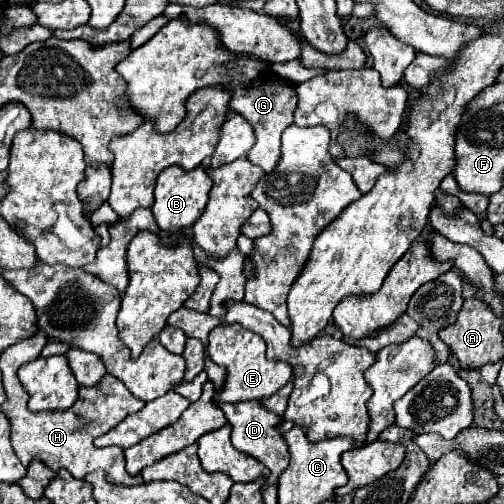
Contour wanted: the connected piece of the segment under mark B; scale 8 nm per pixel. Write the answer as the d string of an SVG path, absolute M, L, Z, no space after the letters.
M168 166L160 172L154 188L154 220L158 222L160 230L178 232L182 228L190 228L196 218L200 218L200 210L204 210L208 202L208 192L212 188L212 180L208 178L204 166L196 166L194 170L184 170L182 166Z

